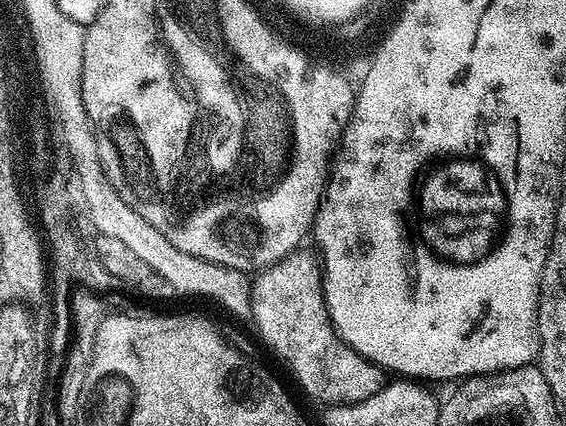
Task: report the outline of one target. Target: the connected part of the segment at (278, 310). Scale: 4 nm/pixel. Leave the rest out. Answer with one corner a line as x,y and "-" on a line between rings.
296,252
282,258
277,264
260,270
254,275
251,287
251,318
263,337
263,342
279,358
296,366
295,378
299,386
311,398
323,404
342,404
360,402
373,396
385,385
385,371
375,366
367,358
362,358
356,350
349,348
337,336
323,303
321,272
314,257

